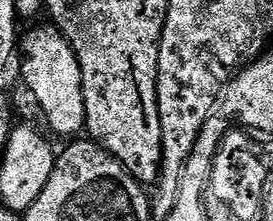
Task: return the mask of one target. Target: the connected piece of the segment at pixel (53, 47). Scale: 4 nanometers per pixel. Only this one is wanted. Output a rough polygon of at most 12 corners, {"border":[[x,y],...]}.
{"border":[[59,29],[18,45],[24,85],[64,139],[86,129],[82,67]]}

